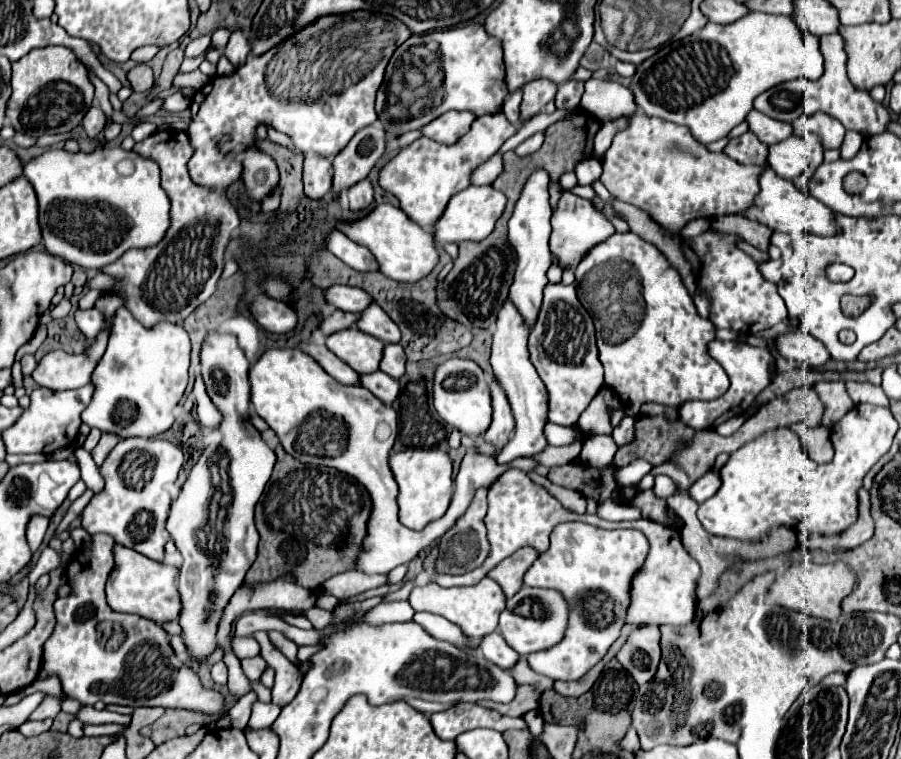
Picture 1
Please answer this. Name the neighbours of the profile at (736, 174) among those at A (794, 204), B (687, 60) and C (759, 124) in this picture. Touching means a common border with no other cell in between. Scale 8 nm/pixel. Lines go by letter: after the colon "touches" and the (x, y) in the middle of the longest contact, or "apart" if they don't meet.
A: touches (756, 193)
B: touches (675, 123)
C: apart

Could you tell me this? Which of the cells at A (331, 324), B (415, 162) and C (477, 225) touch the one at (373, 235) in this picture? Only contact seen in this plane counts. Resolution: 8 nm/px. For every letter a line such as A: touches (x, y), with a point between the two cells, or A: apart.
A: apart
B: touches (413, 220)
C: touches (434, 239)

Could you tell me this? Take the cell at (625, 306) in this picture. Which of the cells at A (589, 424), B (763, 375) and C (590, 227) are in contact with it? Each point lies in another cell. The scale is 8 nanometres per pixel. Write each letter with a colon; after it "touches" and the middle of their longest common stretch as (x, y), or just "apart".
A: touches (615, 393)
B: touches (724, 372)
C: touches (588, 253)

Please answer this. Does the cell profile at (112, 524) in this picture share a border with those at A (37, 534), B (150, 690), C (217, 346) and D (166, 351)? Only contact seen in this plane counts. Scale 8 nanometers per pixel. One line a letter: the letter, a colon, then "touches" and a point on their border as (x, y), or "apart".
A: apart
B: touches (105, 534)
C: touches (167, 518)
D: touches (140, 436)

